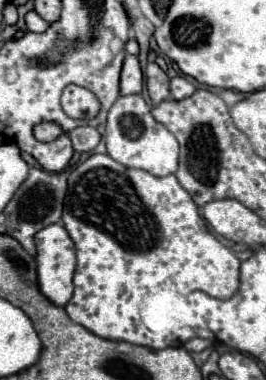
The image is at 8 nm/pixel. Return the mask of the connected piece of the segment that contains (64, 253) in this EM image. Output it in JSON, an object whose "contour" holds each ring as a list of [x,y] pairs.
{"contour":[[[49,225],[35,235],[37,277],[41,293],[63,307],[73,295],[75,245],[63,225]]]}

